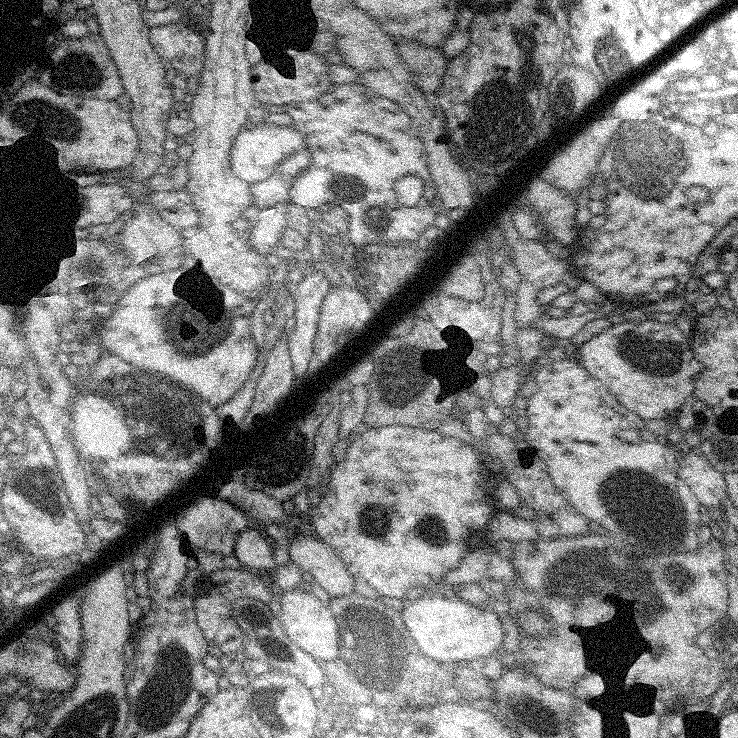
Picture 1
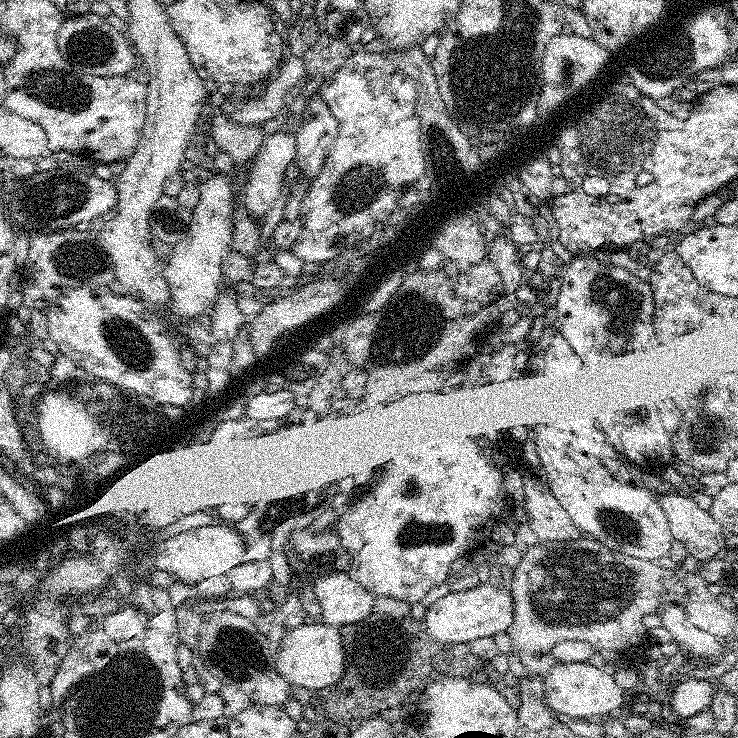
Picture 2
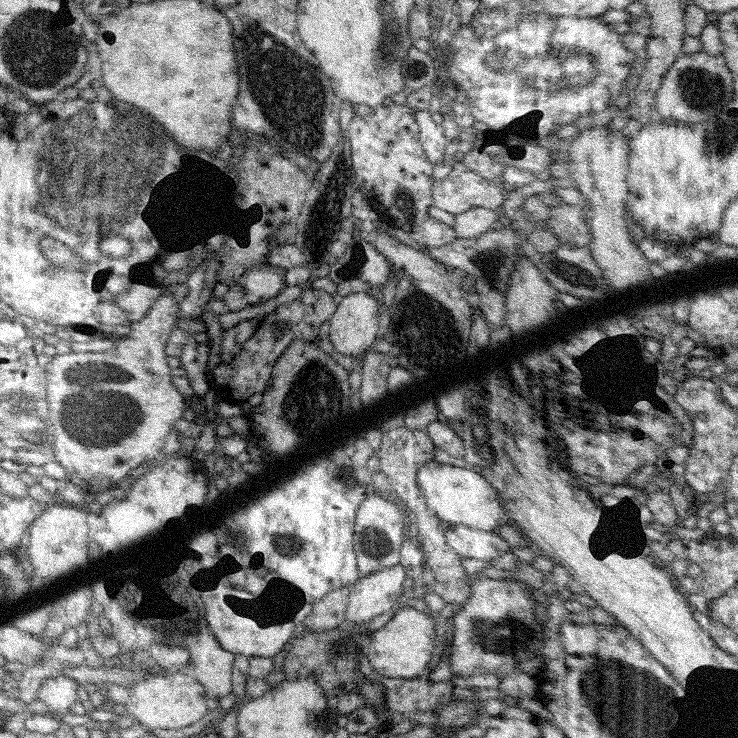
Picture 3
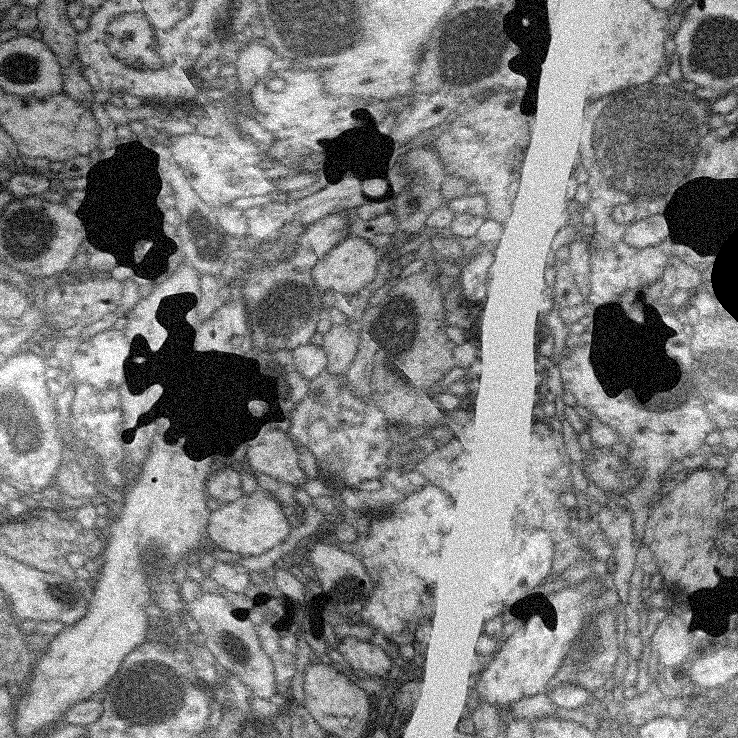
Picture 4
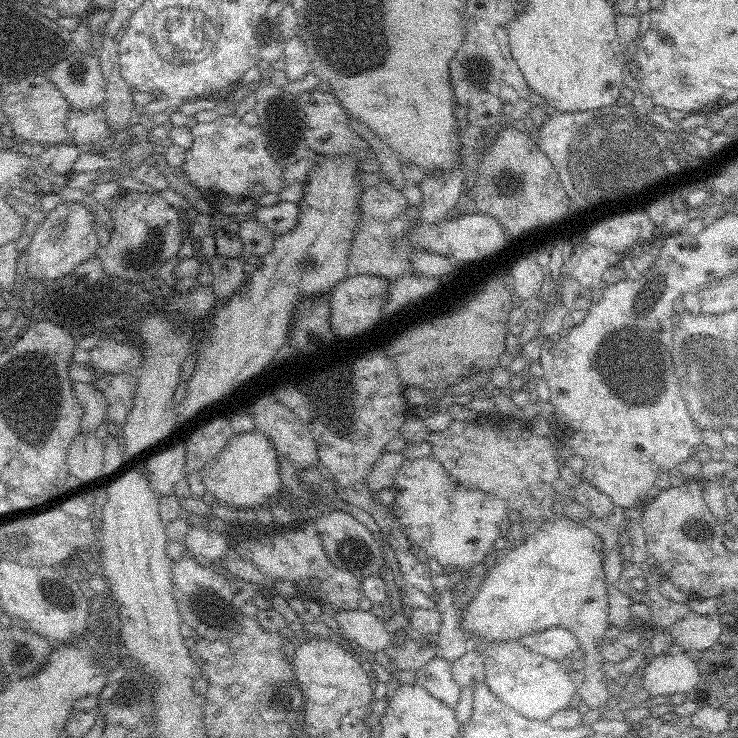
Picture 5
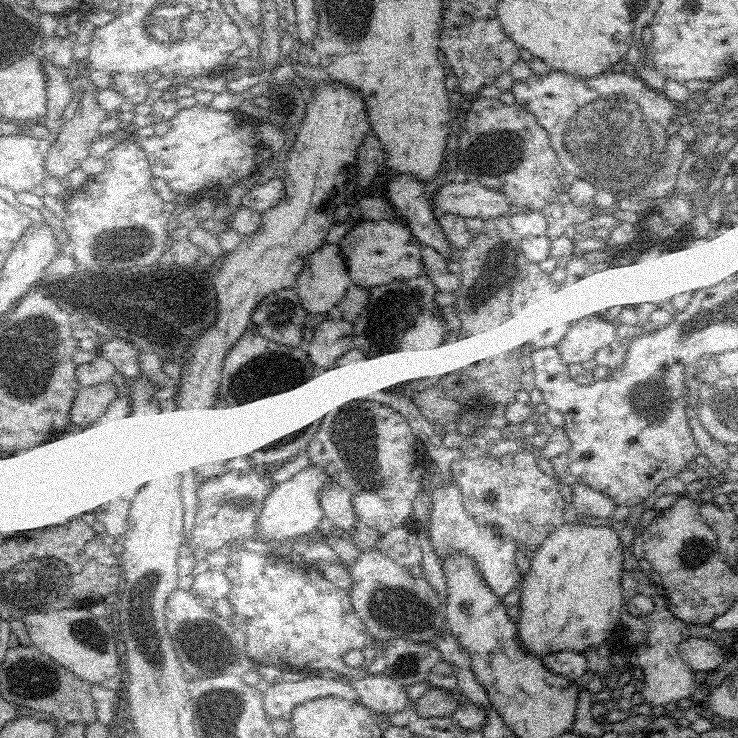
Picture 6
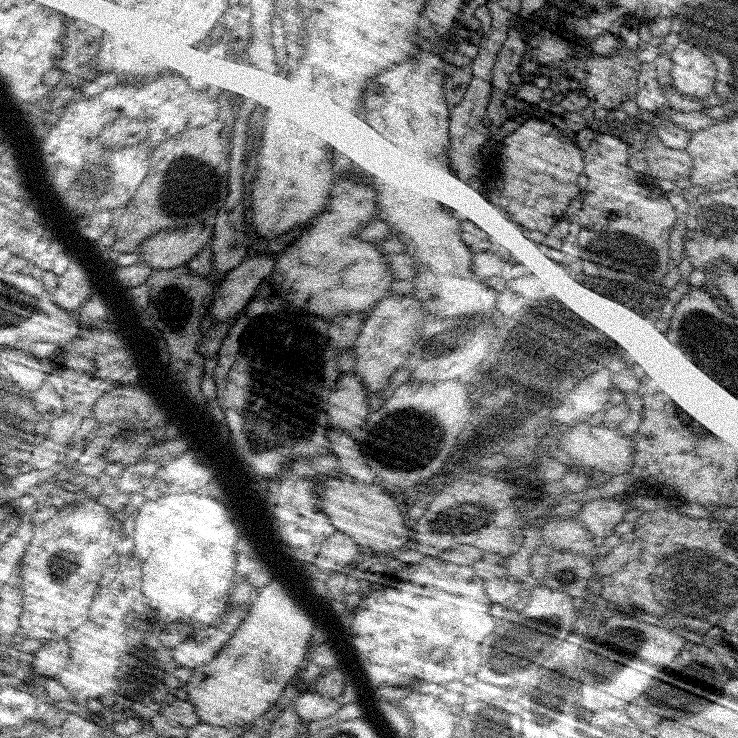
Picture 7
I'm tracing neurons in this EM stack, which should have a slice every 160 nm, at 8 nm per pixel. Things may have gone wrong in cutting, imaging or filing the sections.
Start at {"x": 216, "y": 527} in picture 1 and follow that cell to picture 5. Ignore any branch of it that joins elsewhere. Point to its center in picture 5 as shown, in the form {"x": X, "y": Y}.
{"x": 250, "y": 468}

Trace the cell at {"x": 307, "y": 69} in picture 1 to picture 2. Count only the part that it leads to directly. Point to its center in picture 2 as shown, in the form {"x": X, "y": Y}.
{"x": 327, "y": 56}

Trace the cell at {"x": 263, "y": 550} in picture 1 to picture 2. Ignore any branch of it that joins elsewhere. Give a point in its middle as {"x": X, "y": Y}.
{"x": 253, "y": 577}

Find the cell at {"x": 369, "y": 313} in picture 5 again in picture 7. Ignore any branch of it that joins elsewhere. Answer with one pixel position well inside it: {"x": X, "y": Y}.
{"x": 389, "y": 332}

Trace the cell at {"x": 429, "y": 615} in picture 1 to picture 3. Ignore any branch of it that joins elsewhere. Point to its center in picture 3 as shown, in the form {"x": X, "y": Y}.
{"x": 236, "y": 621}

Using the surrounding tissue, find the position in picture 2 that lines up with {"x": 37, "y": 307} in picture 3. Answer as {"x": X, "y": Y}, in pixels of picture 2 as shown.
{"x": 665, "y": 221}

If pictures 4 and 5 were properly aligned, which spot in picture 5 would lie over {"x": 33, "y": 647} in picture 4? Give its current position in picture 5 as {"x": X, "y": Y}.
{"x": 14, "y": 653}

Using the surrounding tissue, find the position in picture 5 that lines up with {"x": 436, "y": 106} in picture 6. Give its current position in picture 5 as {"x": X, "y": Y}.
{"x": 456, "y": 129}

